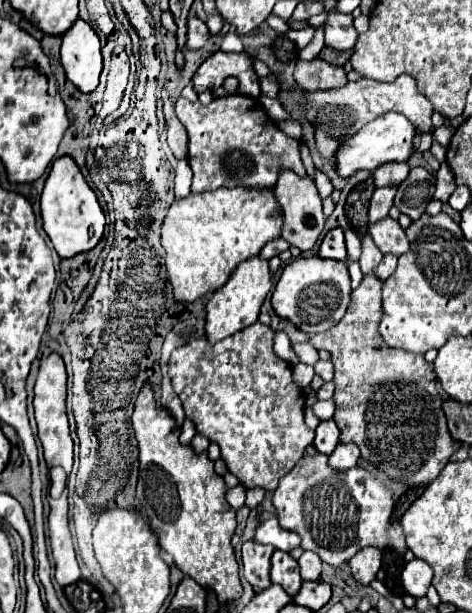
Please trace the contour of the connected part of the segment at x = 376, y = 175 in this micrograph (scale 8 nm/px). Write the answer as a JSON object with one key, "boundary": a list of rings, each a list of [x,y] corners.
{"boundary":[[[385,163],[379,165],[373,171],[373,183],[377,187],[385,187],[385,185],[399,185],[409,173],[409,165],[407,163]]]}

